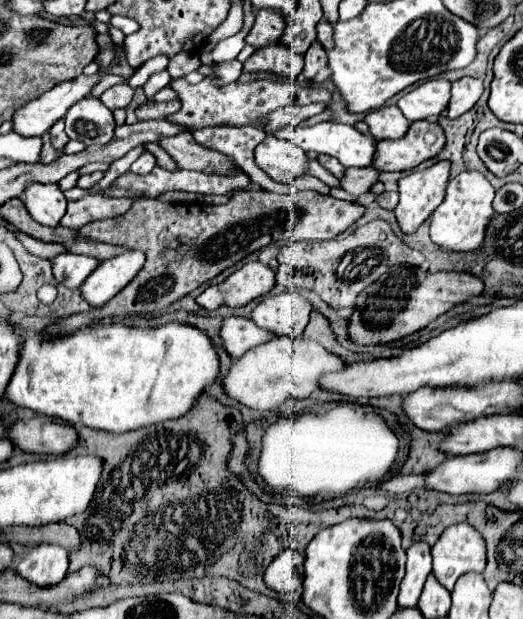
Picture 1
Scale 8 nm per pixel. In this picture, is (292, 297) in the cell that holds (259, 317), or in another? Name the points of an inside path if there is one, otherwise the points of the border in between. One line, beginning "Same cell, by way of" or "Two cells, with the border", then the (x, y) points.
Same cell, by way of (271, 307)

